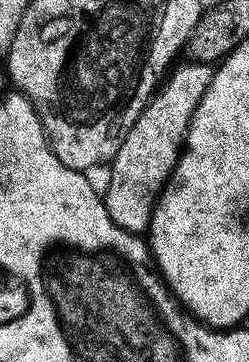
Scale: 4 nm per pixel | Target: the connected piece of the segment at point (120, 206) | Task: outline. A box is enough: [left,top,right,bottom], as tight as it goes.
[104,62,212,233]

